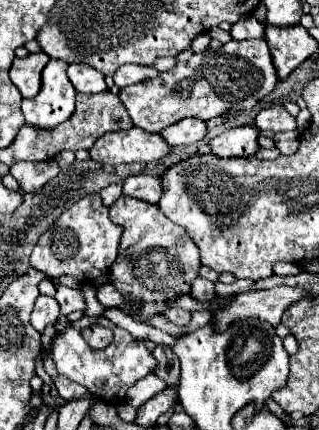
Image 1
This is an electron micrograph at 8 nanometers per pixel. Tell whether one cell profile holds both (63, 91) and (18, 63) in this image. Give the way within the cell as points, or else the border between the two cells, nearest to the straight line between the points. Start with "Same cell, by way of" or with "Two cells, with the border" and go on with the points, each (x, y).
Two cells, with the border (24, 99), (34, 98), (41, 91), (42, 73), (45, 69), (45, 66), (49, 63), (50, 59)

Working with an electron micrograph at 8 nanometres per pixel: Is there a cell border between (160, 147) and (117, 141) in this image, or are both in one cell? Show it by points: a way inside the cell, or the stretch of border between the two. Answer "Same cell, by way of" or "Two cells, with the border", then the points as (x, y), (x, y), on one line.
Same cell, by way of (133, 147), (119, 152)

